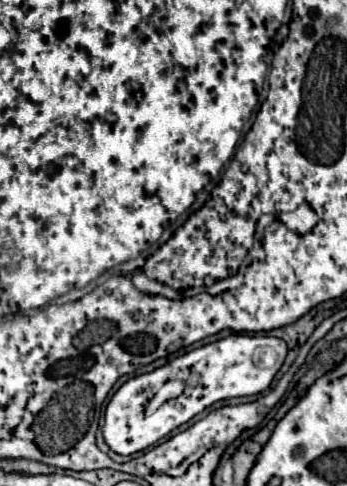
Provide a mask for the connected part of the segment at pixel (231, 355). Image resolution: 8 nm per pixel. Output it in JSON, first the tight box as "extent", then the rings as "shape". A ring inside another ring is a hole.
{"extent":[103,335,287,455],"shape":[[[229,335],[225,339],[219,339],[217,343],[193,349],[171,363],[155,369],[153,373],[145,373],[139,377],[131,377],[125,381],[119,391],[111,397],[107,405],[107,417],[103,425],[103,437],[105,443],[119,455],[133,455],[137,451],[145,451],[147,447],[155,445],[159,439],[167,437],[171,431],[205,411],[215,401],[233,399],[233,397],[249,397],[259,395],[265,389],[269,389],[273,377],[281,369],[283,361],[287,357],[287,345],[283,339],[275,337],[249,337],[249,335]],[[269,347],[275,351],[275,363],[271,367],[263,367],[263,363],[257,359],[259,349]],[[169,379],[181,379],[185,383],[185,391],[181,397],[173,399],[173,403],[165,403],[159,407],[159,411],[151,417],[145,415],[145,407],[149,399],[155,397],[155,393],[163,387]]]}

